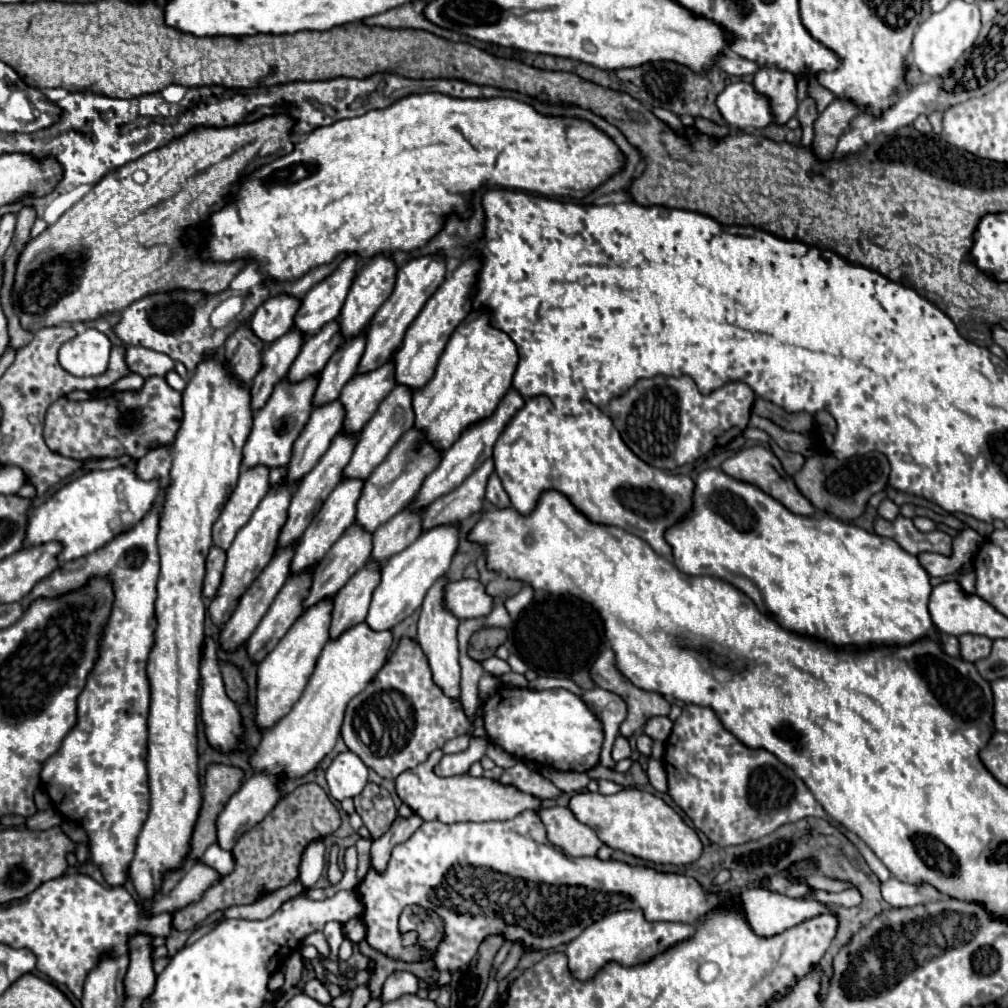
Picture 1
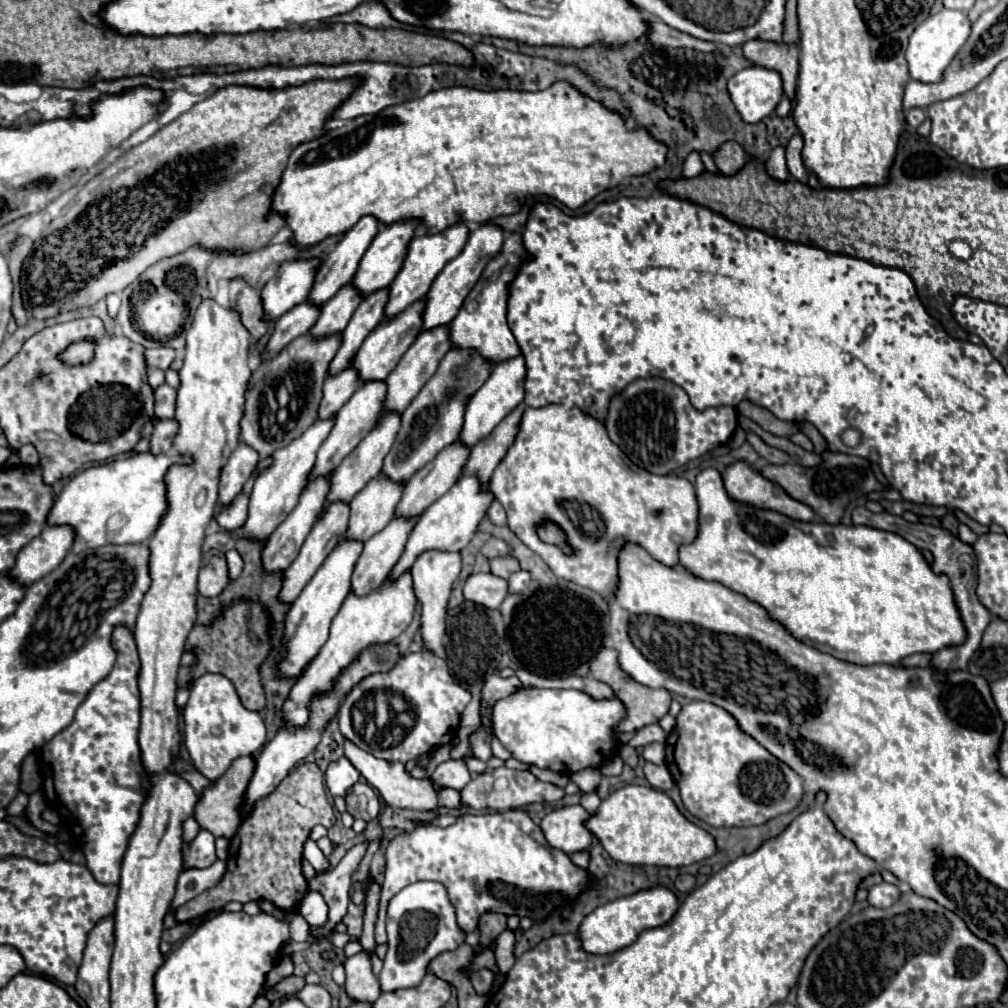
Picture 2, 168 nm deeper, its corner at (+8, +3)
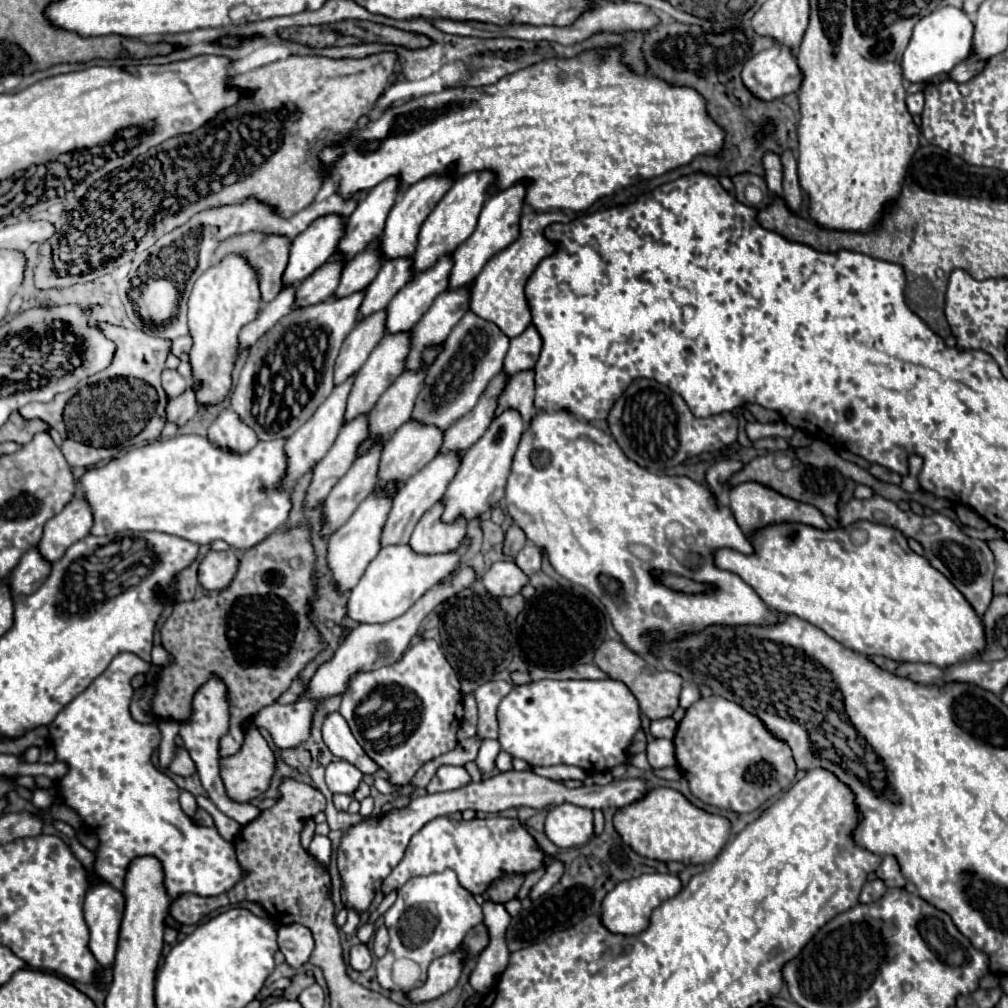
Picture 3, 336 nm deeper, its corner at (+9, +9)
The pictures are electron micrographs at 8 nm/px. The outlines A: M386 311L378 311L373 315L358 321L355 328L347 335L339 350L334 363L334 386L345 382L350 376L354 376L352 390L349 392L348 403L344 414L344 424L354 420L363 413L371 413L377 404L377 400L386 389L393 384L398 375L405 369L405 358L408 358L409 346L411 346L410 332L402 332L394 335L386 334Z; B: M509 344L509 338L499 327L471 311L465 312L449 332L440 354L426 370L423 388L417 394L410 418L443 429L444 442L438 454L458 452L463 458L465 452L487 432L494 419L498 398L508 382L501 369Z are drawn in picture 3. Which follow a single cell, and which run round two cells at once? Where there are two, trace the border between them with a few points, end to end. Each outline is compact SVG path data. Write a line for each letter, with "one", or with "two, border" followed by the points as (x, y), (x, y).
A: two, border (385, 333), (358, 369), (355, 376)
B: two, border (500, 372), (488, 382), (474, 405), (443, 431)

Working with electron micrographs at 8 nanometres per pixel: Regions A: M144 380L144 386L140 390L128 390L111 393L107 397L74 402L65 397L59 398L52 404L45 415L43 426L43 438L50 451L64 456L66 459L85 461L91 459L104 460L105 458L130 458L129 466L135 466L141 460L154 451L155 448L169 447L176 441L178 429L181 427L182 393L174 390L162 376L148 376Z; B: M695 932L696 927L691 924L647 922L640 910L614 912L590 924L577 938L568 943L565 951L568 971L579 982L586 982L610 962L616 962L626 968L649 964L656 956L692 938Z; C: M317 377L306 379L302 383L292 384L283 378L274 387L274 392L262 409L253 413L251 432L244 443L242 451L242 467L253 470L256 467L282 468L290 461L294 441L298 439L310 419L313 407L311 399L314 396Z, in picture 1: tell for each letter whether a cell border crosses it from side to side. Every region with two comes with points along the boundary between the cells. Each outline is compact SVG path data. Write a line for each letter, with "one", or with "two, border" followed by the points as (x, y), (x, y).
A: one
B: one
C: one

